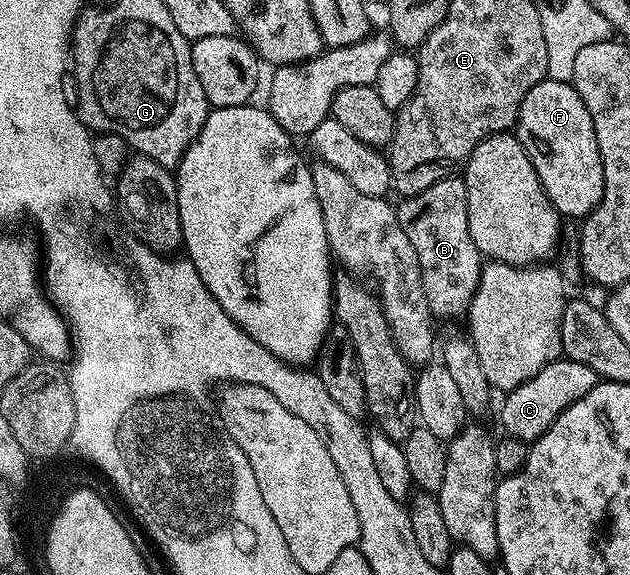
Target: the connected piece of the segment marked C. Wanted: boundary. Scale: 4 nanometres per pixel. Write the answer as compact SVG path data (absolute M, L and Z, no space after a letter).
M566 357L554 359L545 369L541 369L529 381L517 385L512 391L502 396L503 404L499 407L499 423L502 430L508 435L523 440L530 445L549 429L549 425L565 410L573 401L585 397L589 389L600 382L596 371L589 369L589 365L581 365L581 361L573 361Z

